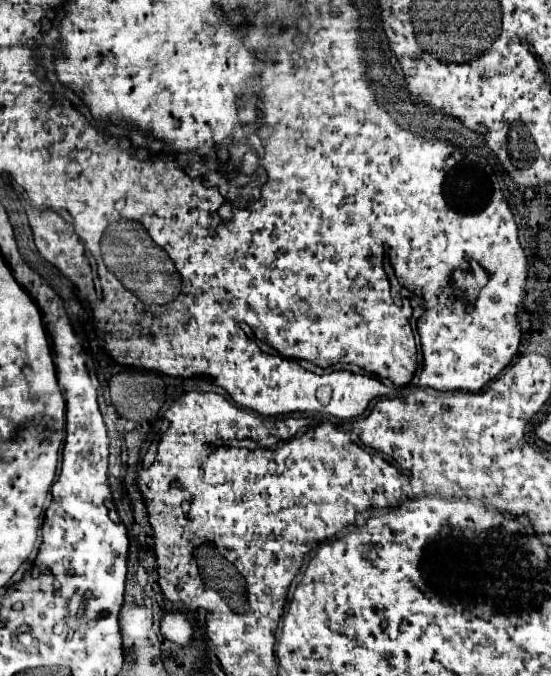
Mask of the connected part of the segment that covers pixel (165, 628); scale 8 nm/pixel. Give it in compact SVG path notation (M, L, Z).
M166 614L162 618L162 634L176 644L188 644L192 640L192 626L182 614Z

